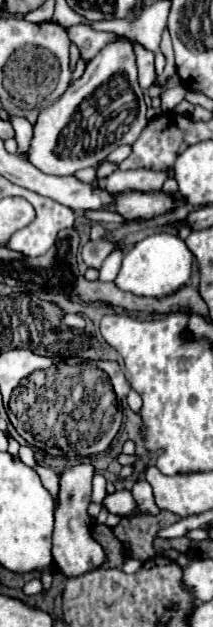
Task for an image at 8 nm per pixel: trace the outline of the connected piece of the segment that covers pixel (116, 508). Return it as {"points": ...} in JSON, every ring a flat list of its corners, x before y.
{"points":[[119,489,119,491,115,491,115,493,105,495,103,507,105,507,109,513,117,515,117,517,143,515,143,513,137,509,137,501,133,499,131,491,127,491,127,489]]}

